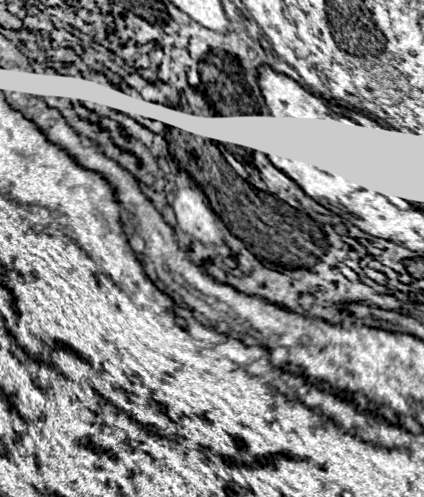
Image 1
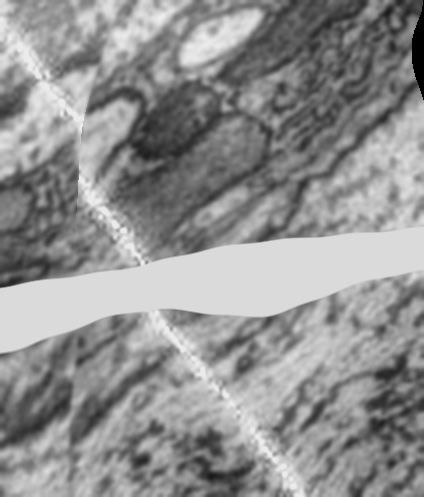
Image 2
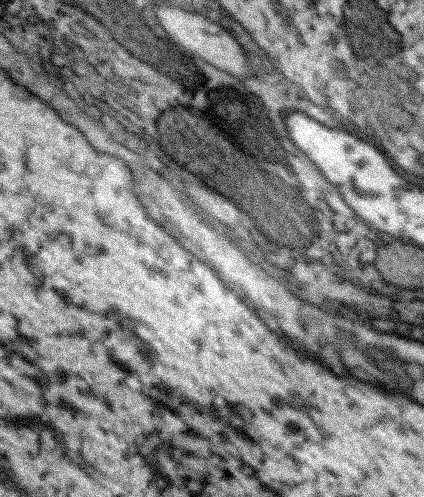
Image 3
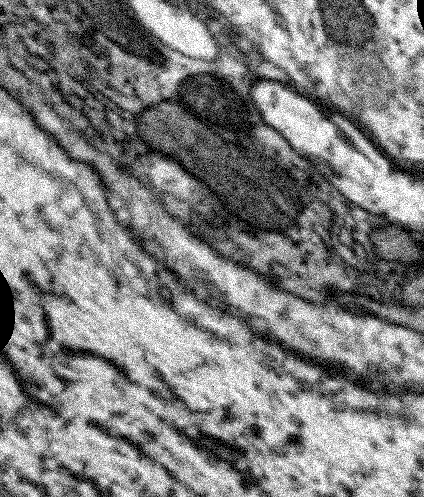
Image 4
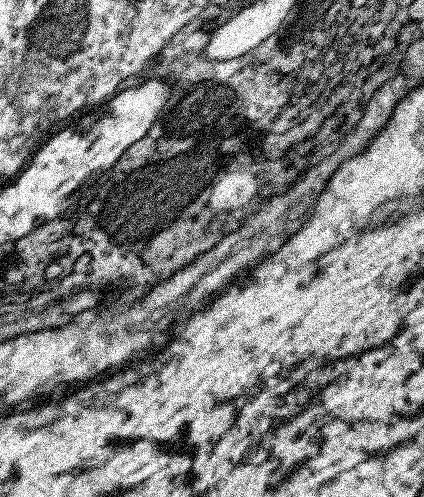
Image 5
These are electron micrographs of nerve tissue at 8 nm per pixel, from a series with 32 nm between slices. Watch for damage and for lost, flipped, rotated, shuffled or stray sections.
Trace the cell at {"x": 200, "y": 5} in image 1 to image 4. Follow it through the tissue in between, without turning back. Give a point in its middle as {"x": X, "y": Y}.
{"x": 172, "y": 25}

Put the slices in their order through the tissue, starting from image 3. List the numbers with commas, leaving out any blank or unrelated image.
3, 2, 4, 1, 5

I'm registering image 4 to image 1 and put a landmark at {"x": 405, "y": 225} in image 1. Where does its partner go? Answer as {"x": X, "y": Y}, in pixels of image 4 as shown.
{"x": 385, "y": 190}

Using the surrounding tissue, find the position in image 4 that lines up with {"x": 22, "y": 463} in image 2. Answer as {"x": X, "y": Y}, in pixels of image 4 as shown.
{"x": 369, "y": 408}

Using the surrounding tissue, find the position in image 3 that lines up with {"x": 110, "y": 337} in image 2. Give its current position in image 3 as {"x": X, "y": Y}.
{"x": 307, "y": 302}

